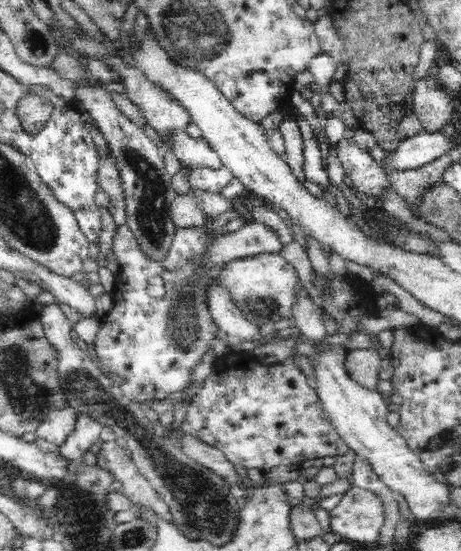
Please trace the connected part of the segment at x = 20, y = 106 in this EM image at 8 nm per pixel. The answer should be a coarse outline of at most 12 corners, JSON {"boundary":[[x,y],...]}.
{"boundary":[[28,94],[16,106],[22,129],[39,134],[53,114],[53,105]]}

